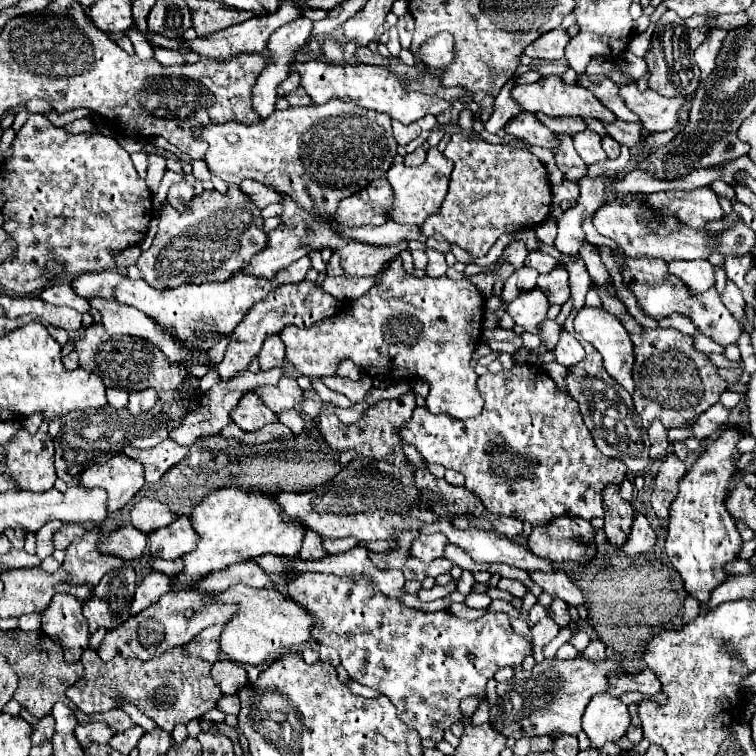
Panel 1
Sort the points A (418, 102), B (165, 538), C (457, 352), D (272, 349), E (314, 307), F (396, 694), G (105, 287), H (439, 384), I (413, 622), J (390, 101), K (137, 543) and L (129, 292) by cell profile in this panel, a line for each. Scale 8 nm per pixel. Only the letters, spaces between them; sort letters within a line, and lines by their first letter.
A J
B
C H
D
E
F I
G
K
L

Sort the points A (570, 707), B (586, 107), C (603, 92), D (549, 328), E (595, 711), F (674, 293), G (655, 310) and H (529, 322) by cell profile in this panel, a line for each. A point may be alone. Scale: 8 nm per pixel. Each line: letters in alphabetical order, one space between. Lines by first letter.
A
B
C
D
E
F G
H

